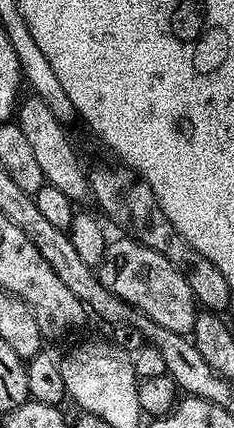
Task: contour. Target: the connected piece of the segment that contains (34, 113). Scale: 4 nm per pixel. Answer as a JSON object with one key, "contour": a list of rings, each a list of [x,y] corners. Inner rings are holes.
{"contour":[[[35,96],[26,98],[19,103],[18,121],[22,133],[26,135],[26,141],[32,147],[37,163],[42,168],[45,183],[58,188],[58,192],[63,192],[74,204],[89,201],[92,198],[92,187],[88,185],[88,170],[80,163],[80,158],[76,155],[67,132],[64,131],[67,130],[65,123],[60,122],[58,116],[50,112],[50,108],[46,108],[42,99]]]}

